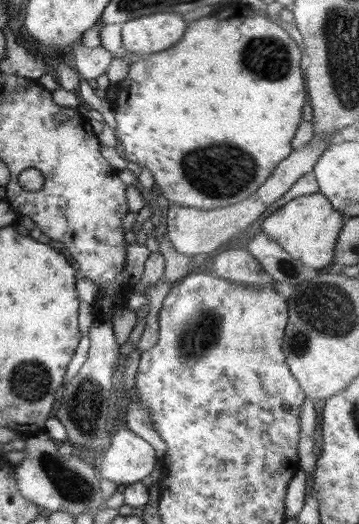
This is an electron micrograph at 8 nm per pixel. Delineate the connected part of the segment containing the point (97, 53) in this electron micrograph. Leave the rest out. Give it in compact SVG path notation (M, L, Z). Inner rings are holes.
M77 46L73 51L77 70L84 79L97 79L108 70L113 54L104 47Z

